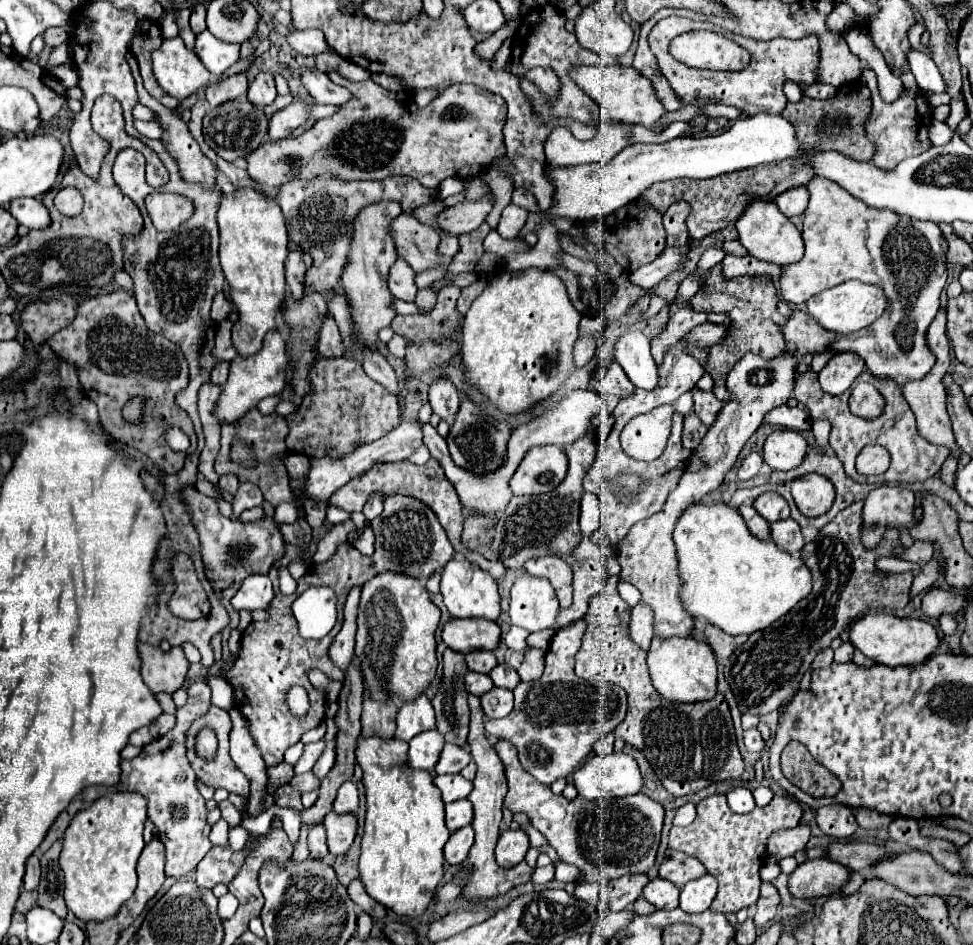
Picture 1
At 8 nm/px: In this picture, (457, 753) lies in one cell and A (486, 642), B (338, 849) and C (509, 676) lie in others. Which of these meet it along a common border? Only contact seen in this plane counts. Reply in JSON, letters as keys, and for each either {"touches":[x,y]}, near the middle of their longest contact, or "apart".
{"A":"apart","B":"apart","C":"apart"}

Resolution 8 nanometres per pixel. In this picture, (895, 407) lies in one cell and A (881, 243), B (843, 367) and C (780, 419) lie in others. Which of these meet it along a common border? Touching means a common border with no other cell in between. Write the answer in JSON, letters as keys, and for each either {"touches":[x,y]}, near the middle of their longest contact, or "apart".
{"A":{"touches":[883,377]},"B":{"touches":[825,391]},"C":{"touches":[809,415]}}

